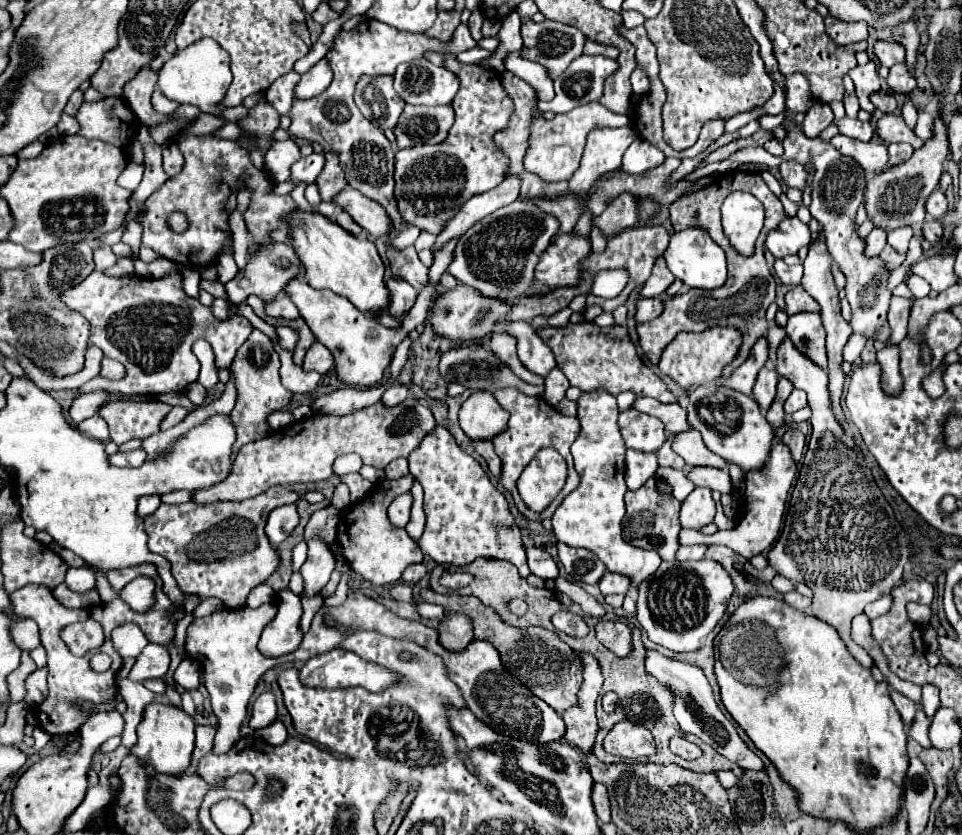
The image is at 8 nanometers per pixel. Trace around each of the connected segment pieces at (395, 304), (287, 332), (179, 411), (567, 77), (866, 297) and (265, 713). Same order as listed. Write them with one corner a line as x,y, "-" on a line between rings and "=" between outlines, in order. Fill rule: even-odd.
390,279
386,285
390,289
390,315
400,315
414,305
418,291
412,285
398,279
=
276,327
276,333
278,333
280,345
282,345
284,349
294,351
294,345
296,345
296,341
298,341
298,333
296,333
294,329
290,329
290,327
=
172,407
170,415
162,421
162,431
164,429
170,429
172,425
178,425
186,415
188,415
188,409
184,409
184,407
=
580,55
566,73
554,81
556,97
548,103
540,101
540,111
568,113
574,107
596,101
602,95
604,79
618,71
618,61
602,55
=
784,109
782,125
787,130
785,137
787,138
785,139
787,140
787,148
785,148
784,153
780,157
768,155
762,147
746,147
746,149
740,149
740,151
732,153
724,161
710,163
706,167
700,167
700,169
688,173
684,179
686,181
694,181
694,179
708,177
708,175
714,175
714,173
734,171
734,169
738,169
744,163
756,163
756,165
766,165
766,167
778,167
784,161
792,160
795,160
797,163
799,161
802,163
803,160
803,164
811,163
815,169
813,181
820,183
820,193
812,193
810,213
822,225
828,253
840,265
842,273
848,279
848,283
846,283
846,299
852,305
852,323
850,325
852,325
852,329
856,333
864,333
866,337
874,337
874,339
884,341
890,335
890,327
886,323
886,313
888,313
888,305
890,305
890,297
892,297
892,293
888,289
888,275
890,275
890,271
884,267
880,257
866,257
864,255
866,241
858,235
856,211
858,211
860,203
864,201
864,189
866,189
864,171
862,171
862,167
858,163
854,163
854,159
840,155
838,151
834,151
834,147
830,143
822,141
820,137
814,137
814,139
806,137
800,125
794,123
788,117
788,109
-
832,169
836,169
836,177
832,177
=
262,693
254,707
252,707
252,715
250,715
250,721
248,725
252,729
264,729
268,727
270,723
274,723
276,719
276,703
274,703
274,695
272,693

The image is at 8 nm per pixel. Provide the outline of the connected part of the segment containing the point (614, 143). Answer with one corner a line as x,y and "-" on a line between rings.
630,124
624,127
600,127
588,133
582,163
570,179
570,189
584,195
592,183
606,171
622,165
622,155
637,138

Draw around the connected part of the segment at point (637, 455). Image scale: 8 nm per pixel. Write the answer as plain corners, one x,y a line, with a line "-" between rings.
628,449
626,453
626,485
628,489
642,487
658,469
654,453
642,453

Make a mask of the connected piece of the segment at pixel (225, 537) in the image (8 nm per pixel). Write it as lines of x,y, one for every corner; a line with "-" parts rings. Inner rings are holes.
282,486
271,487
266,492
243,501
226,501
214,505
198,505
198,503
182,503
182,505
160,505
152,515
144,519
148,533
148,549
166,557
172,563
172,575
178,581
182,593
196,593
200,597
218,597
226,603
228,609
242,607
246,603
246,595
252,587
266,583
266,579
278,569
280,555
270,545
266,537
266,521
269,513
277,506
295,503
300,496

